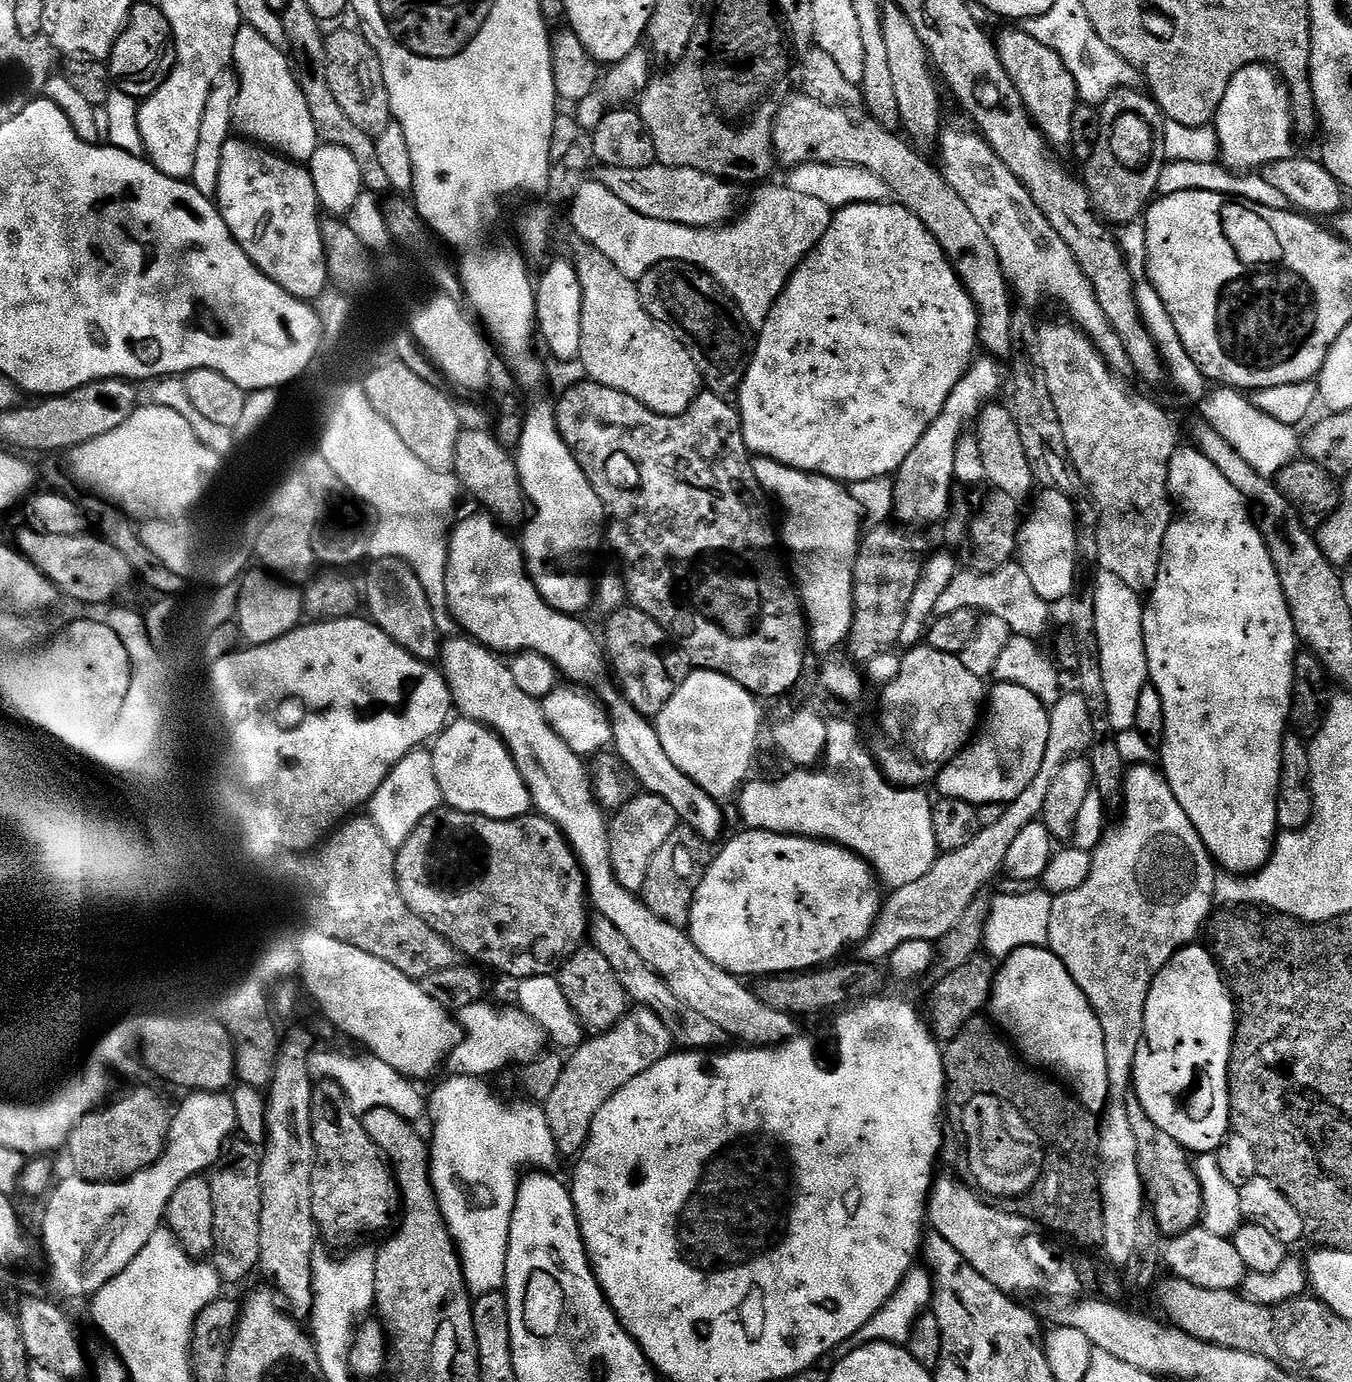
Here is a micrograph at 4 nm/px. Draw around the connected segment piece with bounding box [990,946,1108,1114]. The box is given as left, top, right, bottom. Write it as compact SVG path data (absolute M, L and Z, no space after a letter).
M1044 946L1019 948L1006 957L999 965L996 982L992 986L990 1012L996 1015L995 1023L1002 1029L1003 1035L1011 1041L1015 1051L1029 1065L1051 1074L1057 1081L1067 1085L1071 1095L1075 1096L1086 1110L1100 1114L1107 1109L1108 1075L1106 1074L1106 1042L1102 1034L1102 1026L1086 994L1082 994L1082 990L1066 970L1066 966L1051 950Z

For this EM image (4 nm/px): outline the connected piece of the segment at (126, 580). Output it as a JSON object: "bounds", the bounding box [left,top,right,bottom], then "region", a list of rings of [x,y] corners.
{"bounds":[14,526,134,604],"region":[[[24,526],[16,532],[14,548],[47,577],[65,597],[80,604],[108,604],[134,584],[134,573],[130,562],[110,542],[101,540],[95,534],[35,532]]]}

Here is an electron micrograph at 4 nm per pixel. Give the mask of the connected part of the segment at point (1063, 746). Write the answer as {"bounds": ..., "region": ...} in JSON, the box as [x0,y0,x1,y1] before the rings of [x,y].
{"bounds":[859,690,1096,961],"region":[[[1072,690],[1065,696],[1063,693],[1056,703],[1051,705],[1048,721],[1050,738],[1046,746],[1046,758],[1034,782],[1030,782],[1030,786],[1020,797],[1003,809],[1002,822],[989,828],[981,827],[980,833],[976,835],[974,842],[970,842],[970,846],[937,855],[934,866],[926,874],[922,874],[918,882],[910,882],[910,886],[895,889],[889,895],[892,897],[883,901],[880,917],[876,920],[872,933],[859,945],[861,961],[887,961],[902,946],[939,942],[958,928],[967,907],[974,902],[976,896],[985,891],[984,887],[995,878],[996,871],[1003,869],[1004,859],[1014,843],[1014,838],[1017,838],[1026,826],[1041,819],[1050,786],[1054,786],[1054,778],[1058,778],[1058,770],[1062,770],[1068,760],[1083,757],[1093,746],[1096,732],[1086,698],[1079,690]]]}

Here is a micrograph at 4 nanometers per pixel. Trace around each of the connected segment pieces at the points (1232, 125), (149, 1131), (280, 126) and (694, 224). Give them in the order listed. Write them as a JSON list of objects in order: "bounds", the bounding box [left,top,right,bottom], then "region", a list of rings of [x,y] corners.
[{"bounds":[1214,64,1294,174],"region":[[[1251,64],[1234,74],[1216,111],[1214,127],[1220,144],[1219,159],[1225,168],[1237,174],[1248,174],[1279,160],[1293,159],[1294,109],[1290,89],[1267,66]]]},{"bounds":[66,1088,172,1180],"region":[[[136,1088],[117,1104],[111,1104],[84,1117],[66,1145],[66,1152],[72,1155],[72,1164],[76,1167],[75,1175],[81,1180],[126,1180],[149,1168],[168,1144],[172,1116],[158,1093]]]},{"bounds":[232,27,322,162],"region":[[[241,27],[232,47],[232,64],[235,75],[240,77],[240,93],[236,103],[234,128],[241,137],[269,149],[278,150],[279,155],[293,162],[311,161],[312,155],[320,147],[322,141],[316,132],[314,118],[310,118],[310,106],[306,106],[306,94],[302,94],[300,80],[292,73],[292,64],[280,53],[281,49],[275,44],[266,42],[258,30]]]},{"bounds":[594,162,738,228],"region":[[[659,162],[642,170],[600,166],[595,169],[594,179],[606,186],[614,198],[622,198],[630,210],[638,210],[638,214],[646,218],[658,218],[658,222],[674,222],[691,228],[719,228],[729,223],[738,212],[737,189],[729,181],[719,180],[702,170],[675,168]]]}]

